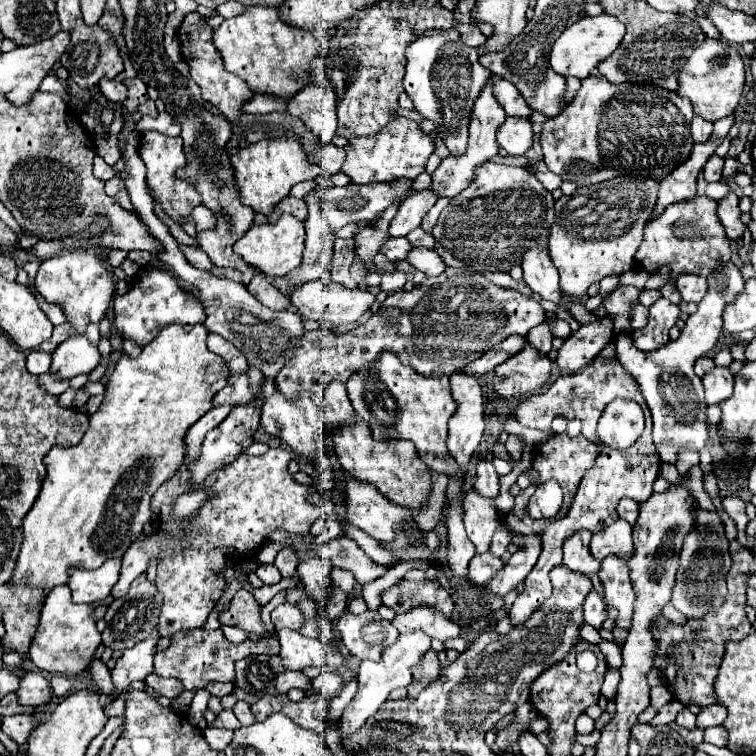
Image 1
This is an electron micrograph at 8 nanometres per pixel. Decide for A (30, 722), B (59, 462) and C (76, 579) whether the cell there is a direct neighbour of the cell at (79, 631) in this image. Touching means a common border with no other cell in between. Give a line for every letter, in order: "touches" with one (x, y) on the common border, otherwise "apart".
A: apart
B: touches (56, 585)
C: touches (72, 598)

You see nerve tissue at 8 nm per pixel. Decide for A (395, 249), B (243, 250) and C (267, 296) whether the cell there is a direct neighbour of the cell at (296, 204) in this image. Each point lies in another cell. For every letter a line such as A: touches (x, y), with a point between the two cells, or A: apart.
A: apart
B: touches (289, 214)
C: apart

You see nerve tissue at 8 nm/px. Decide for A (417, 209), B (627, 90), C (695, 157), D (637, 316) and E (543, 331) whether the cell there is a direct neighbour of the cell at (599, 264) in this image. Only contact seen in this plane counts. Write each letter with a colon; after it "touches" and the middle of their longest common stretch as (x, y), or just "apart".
A: apart
B: touches (621, 175)
C: touches (656, 199)
D: apart
E: apart

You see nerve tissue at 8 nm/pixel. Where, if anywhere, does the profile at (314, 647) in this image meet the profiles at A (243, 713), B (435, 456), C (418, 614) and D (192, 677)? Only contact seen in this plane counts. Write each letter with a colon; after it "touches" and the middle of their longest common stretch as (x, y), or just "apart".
A: apart
B: apart
C: apart
D: touches (279, 644)

